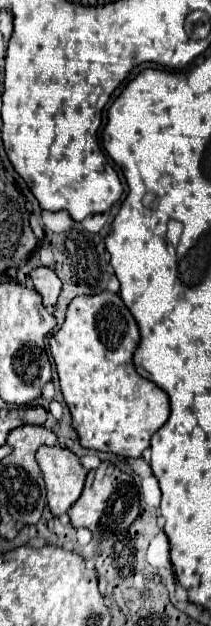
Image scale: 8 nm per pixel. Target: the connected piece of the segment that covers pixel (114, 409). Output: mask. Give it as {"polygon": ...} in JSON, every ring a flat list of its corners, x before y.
{"polygon":[[119,293,75,297,63,327,49,339,61,391,73,415,73,427,87,449,141,457,151,435,169,419,169,397,153,381,137,375,133,353,139,345,139,327]]}

